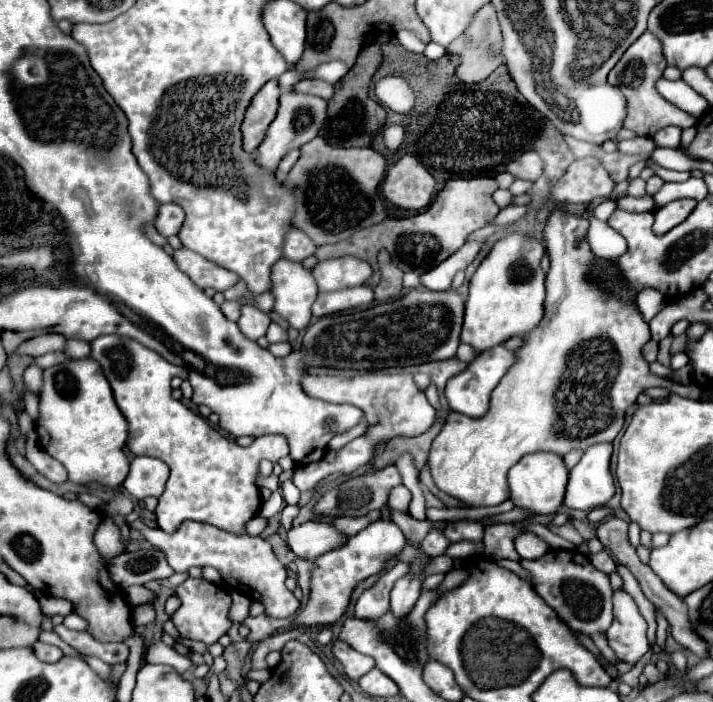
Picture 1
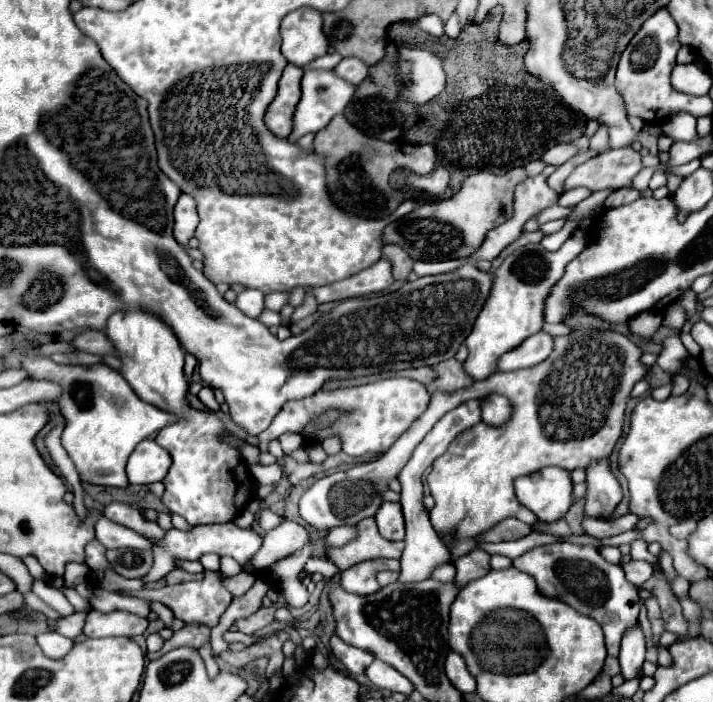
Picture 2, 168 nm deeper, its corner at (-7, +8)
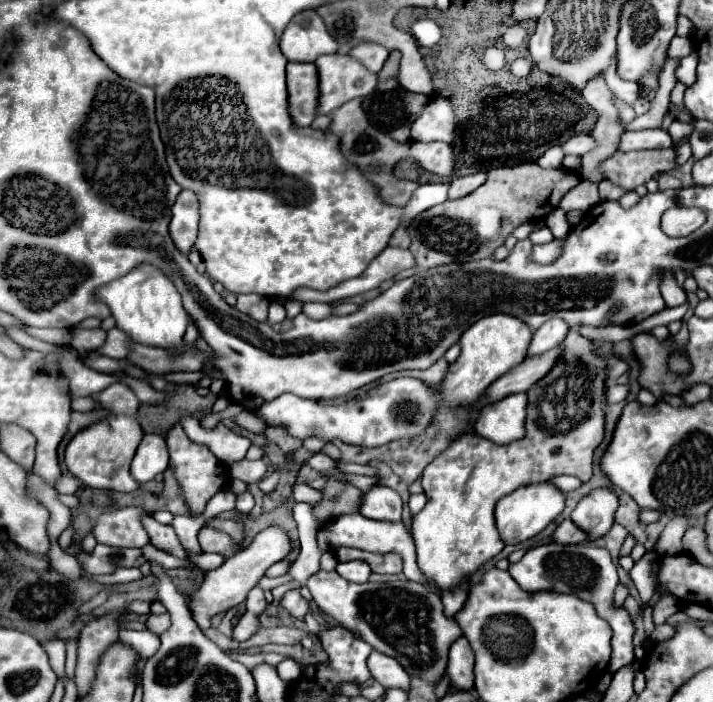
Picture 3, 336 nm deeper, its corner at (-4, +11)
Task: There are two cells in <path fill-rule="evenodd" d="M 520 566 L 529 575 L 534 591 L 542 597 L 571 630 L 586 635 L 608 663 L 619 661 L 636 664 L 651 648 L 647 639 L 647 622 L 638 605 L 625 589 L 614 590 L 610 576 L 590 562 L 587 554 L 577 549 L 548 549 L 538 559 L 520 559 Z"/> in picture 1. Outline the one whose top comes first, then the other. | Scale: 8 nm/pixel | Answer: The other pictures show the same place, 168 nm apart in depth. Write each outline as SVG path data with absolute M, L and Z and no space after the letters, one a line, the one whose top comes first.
M548 549L548 552L538 559L520 559L519 563L529 575L528 581L532 583L534 591L542 597L544 603L548 604L571 630L590 638L608 663L616 665L619 660L608 645L606 636L606 631L614 621L610 576L596 569L590 562L589 555L582 554L577 549Z
M625 589L613 591L613 604L614 621L606 631L608 645L617 660L634 665L651 648L647 639L647 622Z

